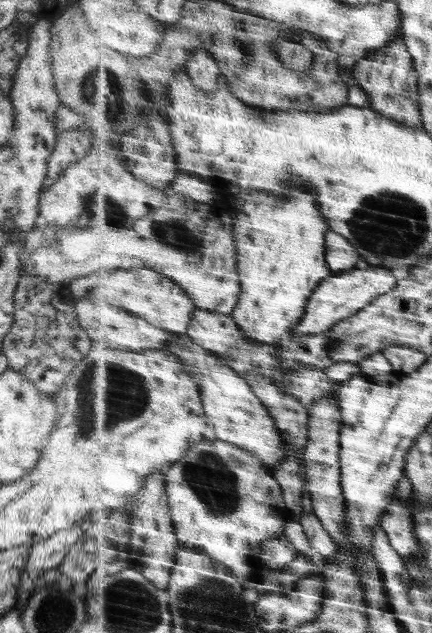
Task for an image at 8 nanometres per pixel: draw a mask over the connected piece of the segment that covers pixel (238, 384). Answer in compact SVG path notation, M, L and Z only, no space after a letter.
M187 334L177 337L175 343L169 344L169 346L165 348L165 351L175 354L182 363L185 362L187 369L195 375L195 381L197 381L197 385L200 387L205 411L208 414L210 423L213 424L216 429L218 439L237 445L242 449L248 450L249 453L256 455L263 461L264 465L268 466L268 469L271 469L271 474L274 475L273 469L288 457L287 447L285 447L287 443L285 443L285 439L283 435L281 435L276 421L271 417L268 406L256 396L256 393L253 393L252 387L248 385L243 375L235 372L227 364L221 365L209 350L204 349L201 345L197 345Z

